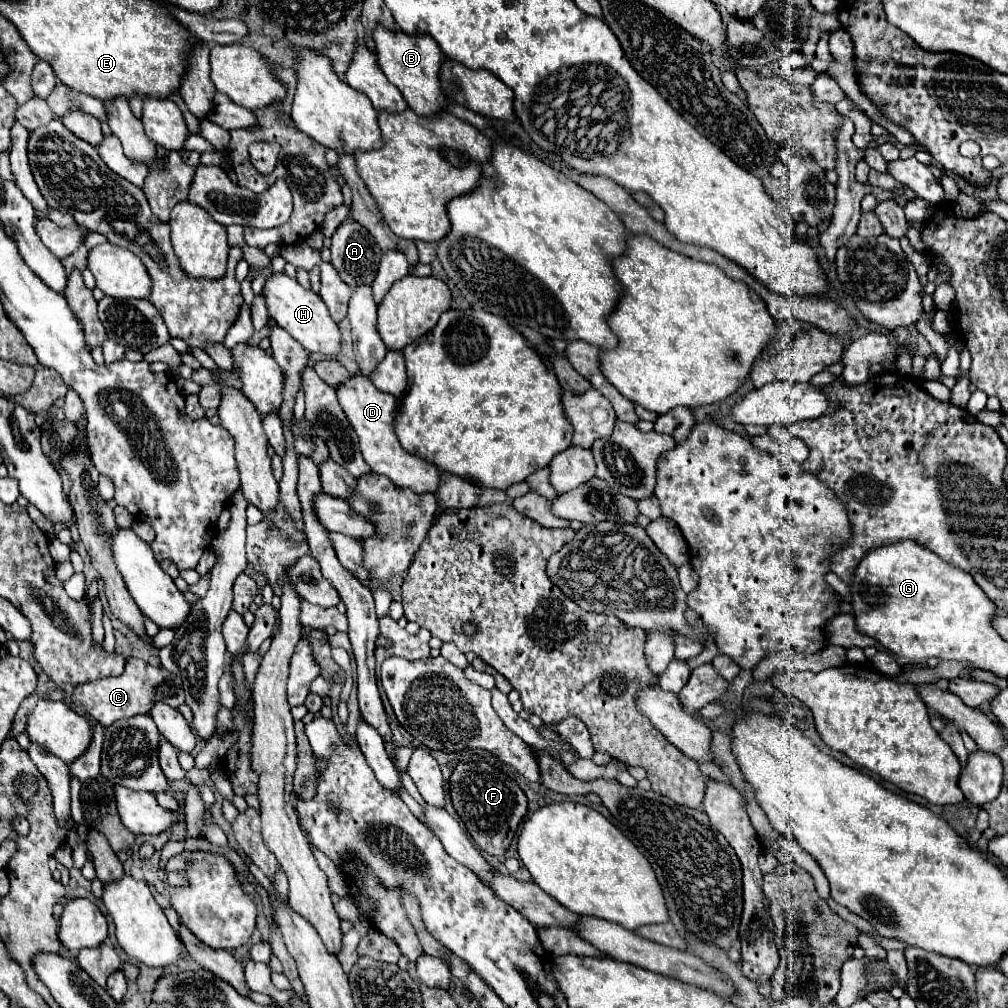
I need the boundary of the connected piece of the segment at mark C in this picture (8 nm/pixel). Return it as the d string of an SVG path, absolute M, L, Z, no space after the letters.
M131 657L127 661L123 675L103 677L103 679L79 685L73 695L73 701L85 705L89 709L91 717L101 721L101 725L105 725L105 727L113 725L119 719L129 719L129 717L145 713L151 705L151 699L163 701L171 707L181 705L183 703L183 681L161 667L151 667L151 665L143 663L137 657Z

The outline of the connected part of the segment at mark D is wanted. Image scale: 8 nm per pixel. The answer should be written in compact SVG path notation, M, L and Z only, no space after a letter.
M361 373L349 377L335 391L337 391L337 399L339 399L341 409L345 411L351 427L355 429L355 433L359 437L363 459L367 461L371 471L389 477L397 487L407 487L407 489L411 489L415 493L427 493L427 491L433 493L433 489L437 487L439 469L435 469L435 465L429 465L427 461L421 461L415 455L405 453L403 447L399 445L397 437L395 437L393 425L395 425L395 415L397 415L399 399L389 395L389 393L379 391Z

